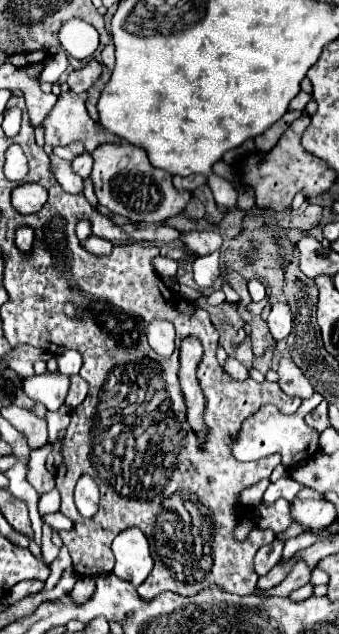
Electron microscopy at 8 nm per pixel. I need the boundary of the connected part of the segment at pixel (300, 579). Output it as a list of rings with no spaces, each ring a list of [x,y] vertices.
[[[297,563],[295,565],[295,569],[287,575],[287,579],[283,581],[283,583],[279,583],[277,587],[273,587],[273,589],[265,589],[265,591],[257,591],[257,593],[261,593],[261,595],[277,595],[277,597],[287,597],[293,589],[297,589],[297,587],[303,587],[303,585],[307,585],[309,583],[309,567],[305,565],[305,563]]]

